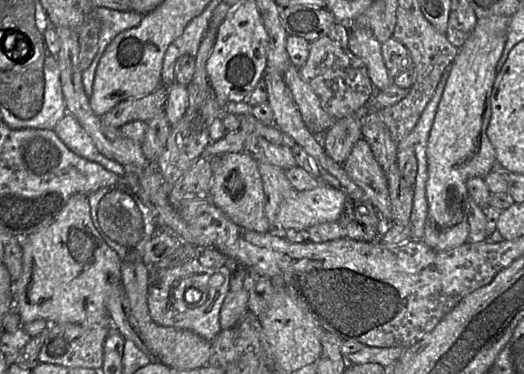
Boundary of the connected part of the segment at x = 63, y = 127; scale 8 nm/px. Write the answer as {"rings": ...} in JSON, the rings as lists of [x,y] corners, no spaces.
{"rings":[[[68,112],[57,123],[54,131],[65,145],[77,155],[101,165],[118,177],[124,177],[127,174],[125,167],[106,158],[97,150],[91,137],[71,113]]]}

